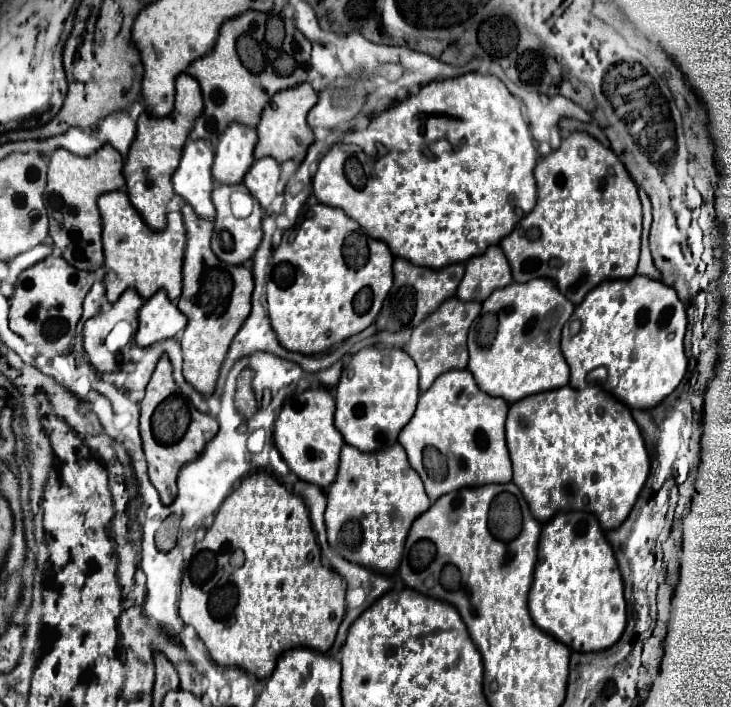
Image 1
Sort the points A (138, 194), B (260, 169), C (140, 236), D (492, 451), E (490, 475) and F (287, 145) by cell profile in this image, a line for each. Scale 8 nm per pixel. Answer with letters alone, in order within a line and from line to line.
A
B
C
D E
F

